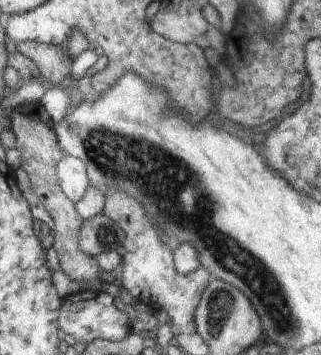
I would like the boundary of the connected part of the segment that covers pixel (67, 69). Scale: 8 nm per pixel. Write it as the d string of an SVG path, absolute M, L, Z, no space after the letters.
M24 41L16 44L16 50L28 57L40 71L41 78L54 85L66 84L70 79L73 60L63 46Z

